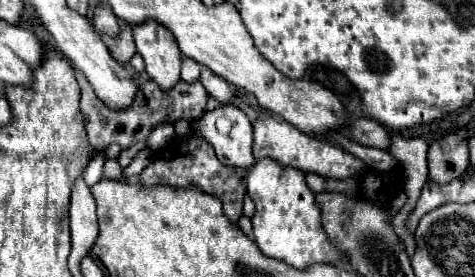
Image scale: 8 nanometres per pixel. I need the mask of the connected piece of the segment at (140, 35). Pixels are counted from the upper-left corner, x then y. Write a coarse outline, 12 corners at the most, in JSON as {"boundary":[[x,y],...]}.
{"boundary":[[155,20],[133,28],[147,76],[163,90],[179,82],[181,50]]}

